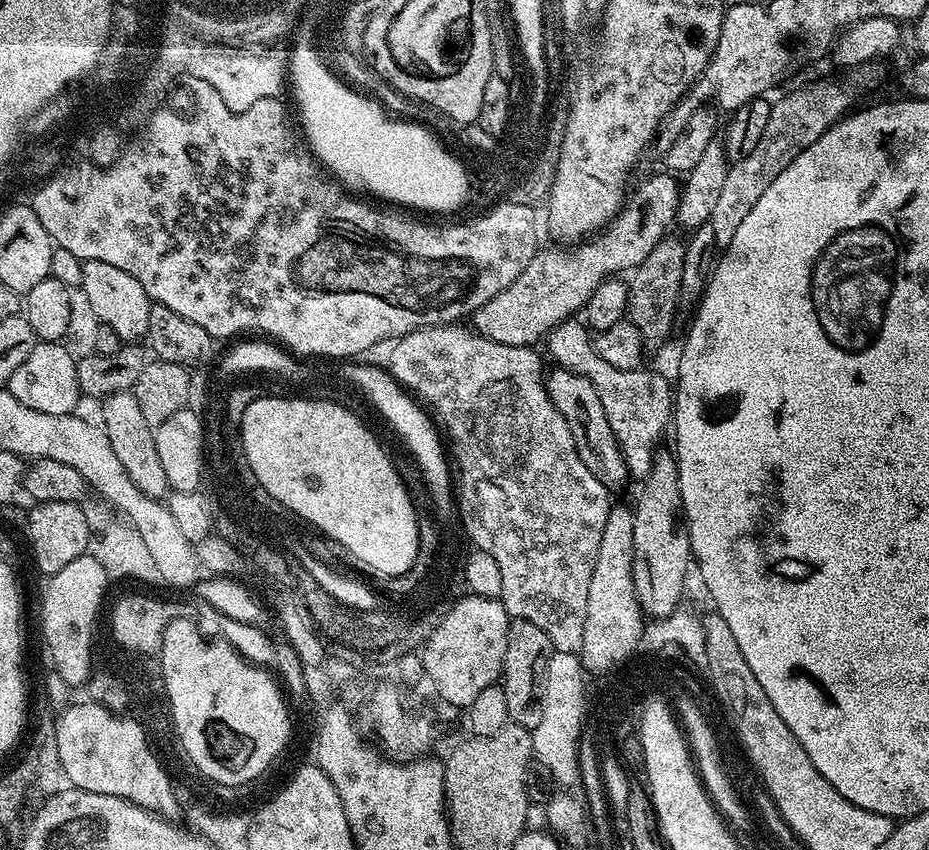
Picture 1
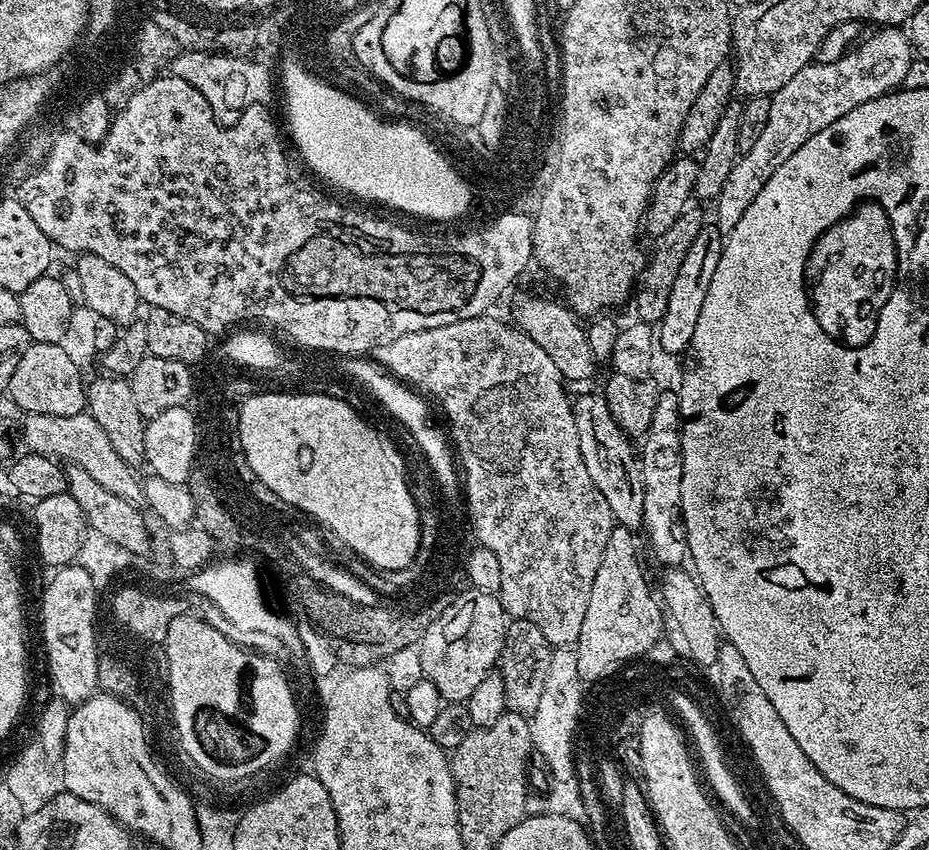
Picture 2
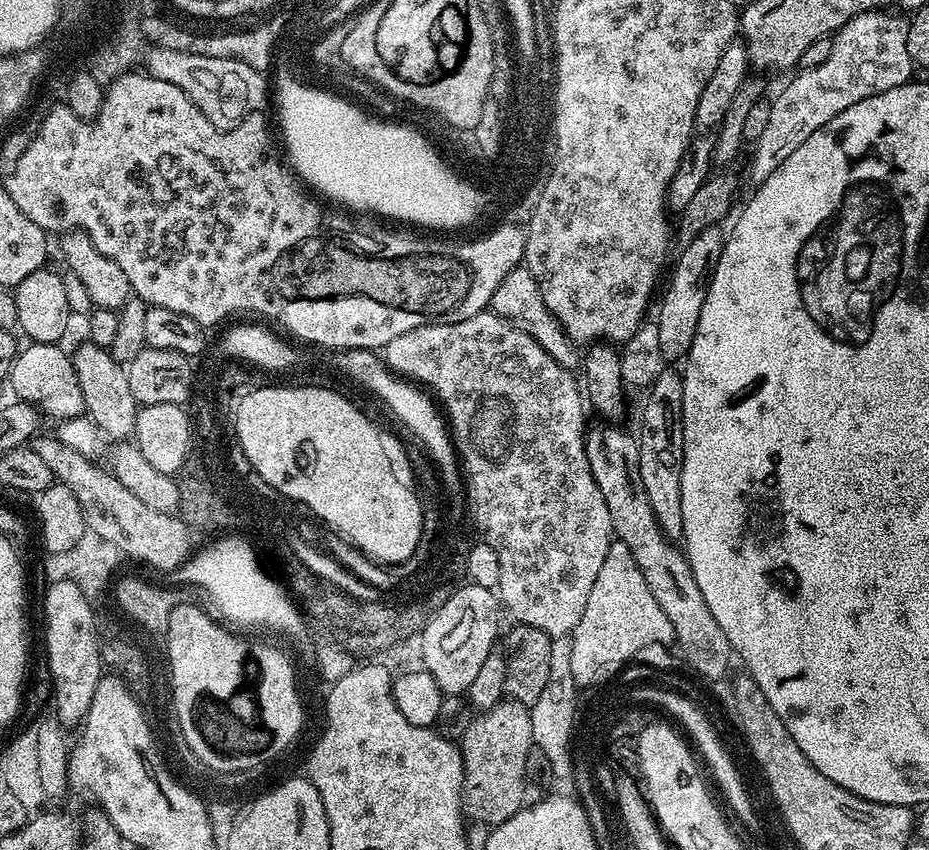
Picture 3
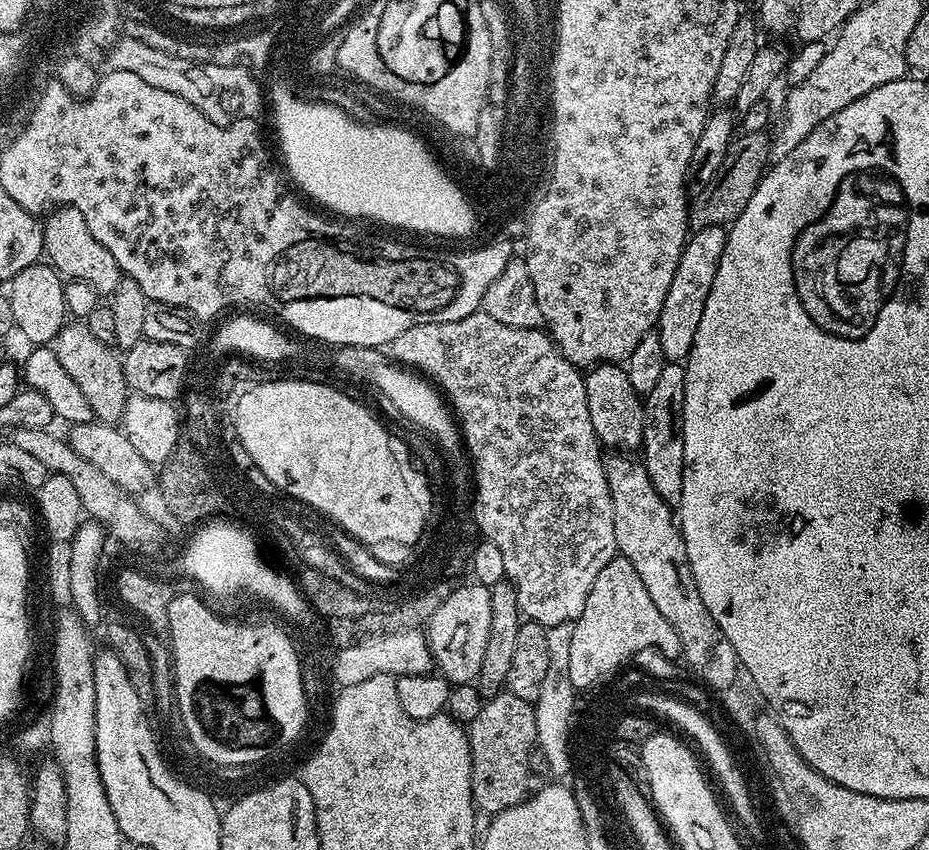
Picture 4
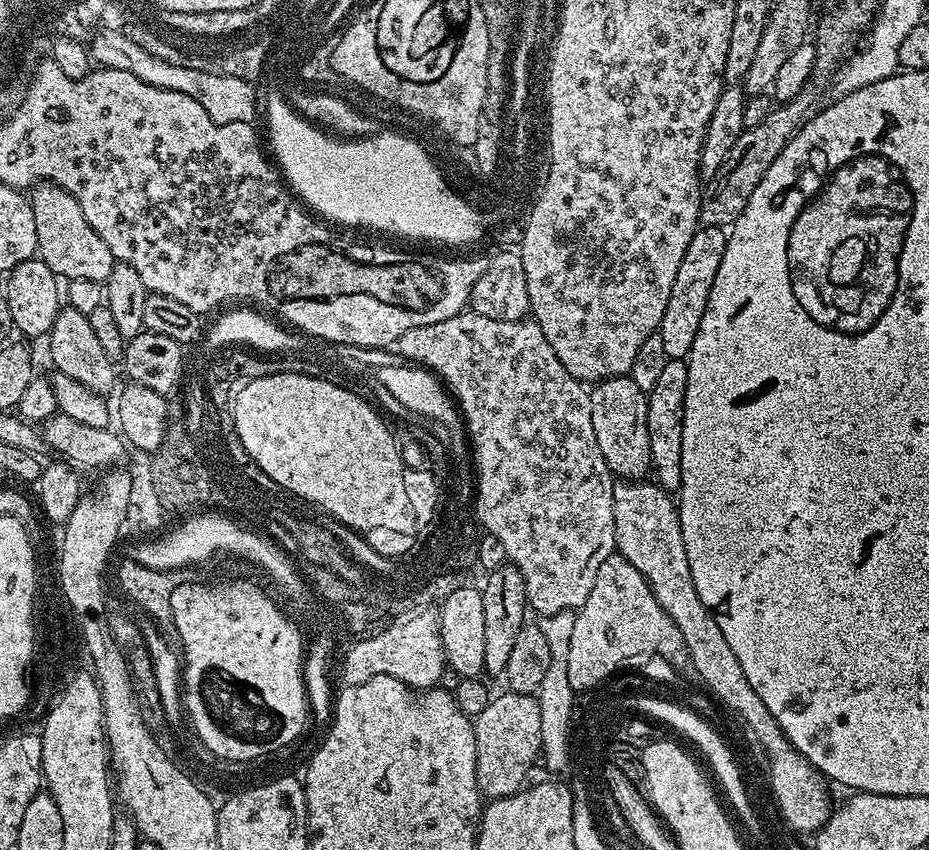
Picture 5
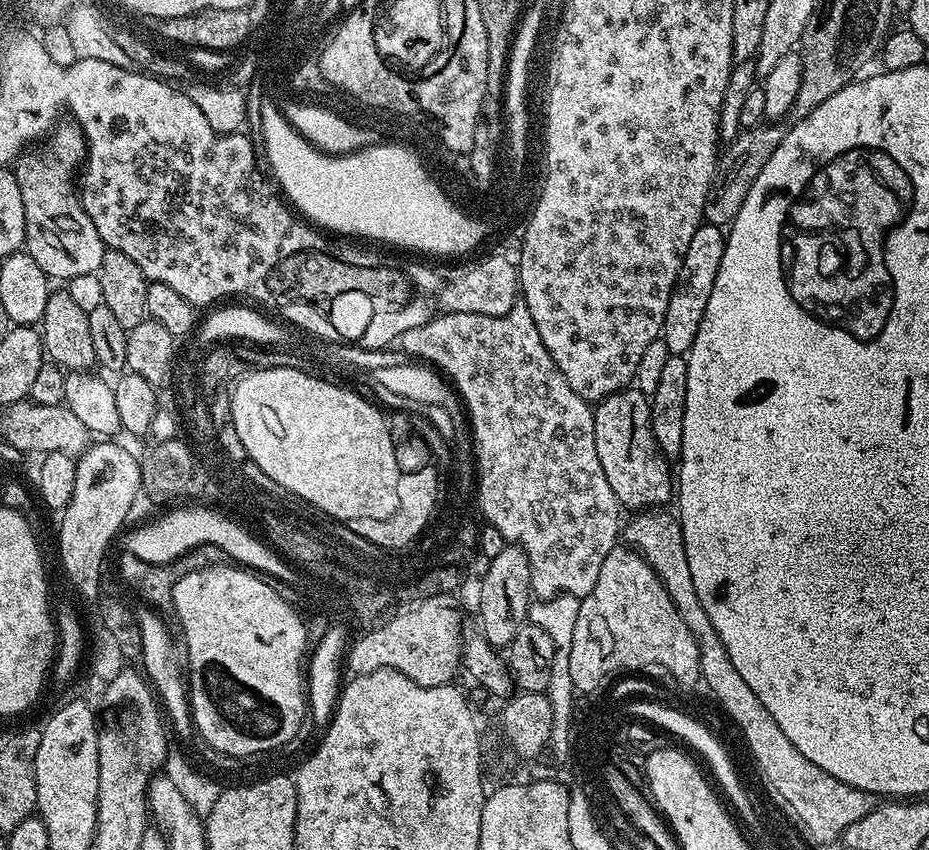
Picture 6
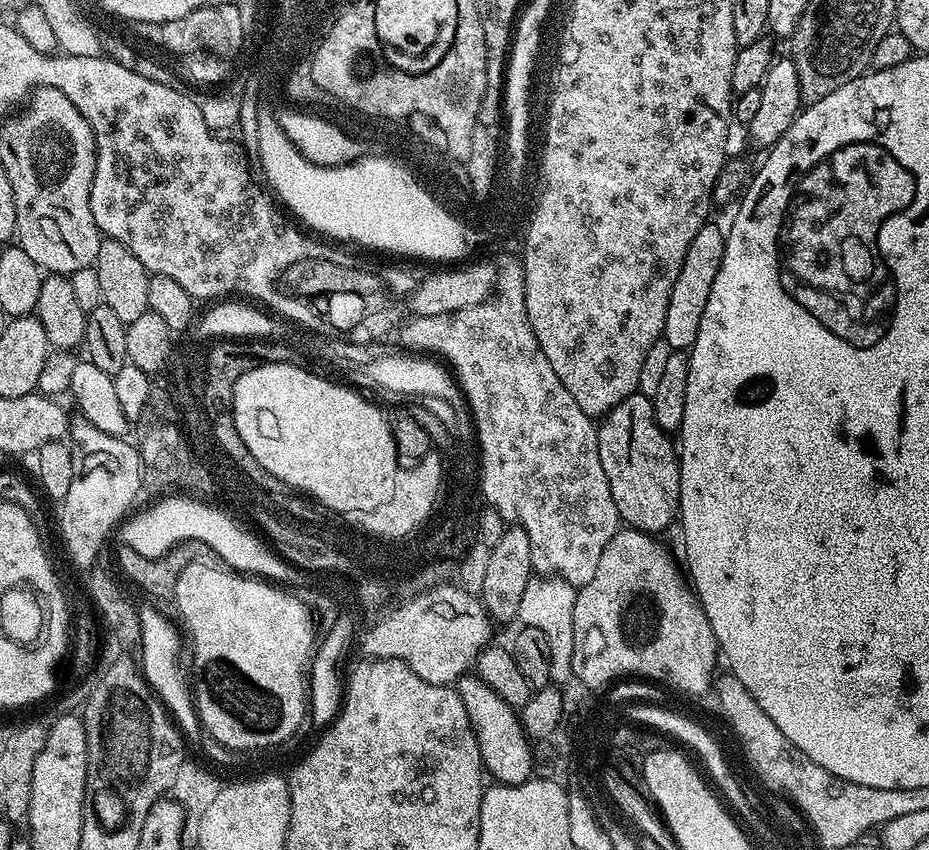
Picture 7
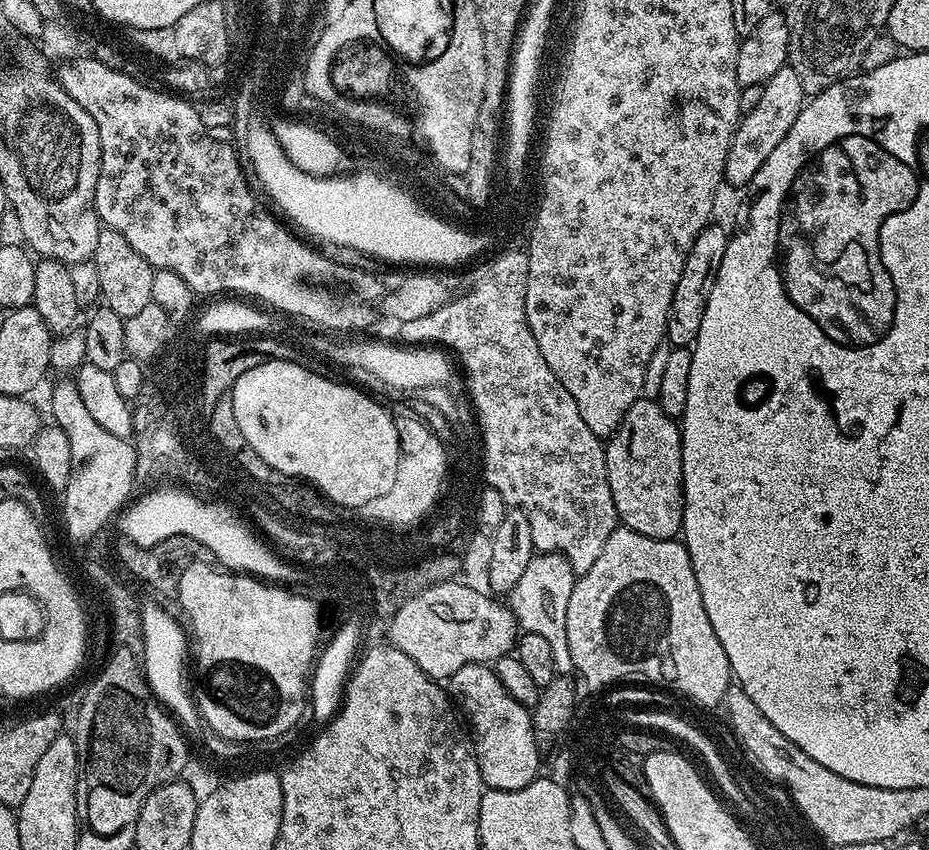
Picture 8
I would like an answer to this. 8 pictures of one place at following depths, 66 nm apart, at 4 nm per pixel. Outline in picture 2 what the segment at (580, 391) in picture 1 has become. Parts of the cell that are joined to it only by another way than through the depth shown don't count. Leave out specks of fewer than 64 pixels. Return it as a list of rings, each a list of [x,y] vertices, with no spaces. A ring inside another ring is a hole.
[[[602,394],[580,396],[572,400],[574,426],[578,426],[578,450],[582,450],[582,462],[586,462],[586,471],[594,486],[602,490],[602,498],[610,505],[613,521],[621,528],[639,529],[644,523],[642,510],[642,470],[637,449],[633,441],[614,422],[610,406]]]

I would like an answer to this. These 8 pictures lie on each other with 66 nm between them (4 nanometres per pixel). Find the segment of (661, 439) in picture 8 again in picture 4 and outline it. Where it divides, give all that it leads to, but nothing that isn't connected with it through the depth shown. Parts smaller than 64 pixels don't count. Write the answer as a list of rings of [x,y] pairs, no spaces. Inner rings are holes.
[[[601,362],[595,368],[587,369],[584,385],[590,422],[594,422],[594,434],[601,445],[620,454],[635,453],[642,442],[644,402],[641,393],[630,386],[627,367],[616,362]]]

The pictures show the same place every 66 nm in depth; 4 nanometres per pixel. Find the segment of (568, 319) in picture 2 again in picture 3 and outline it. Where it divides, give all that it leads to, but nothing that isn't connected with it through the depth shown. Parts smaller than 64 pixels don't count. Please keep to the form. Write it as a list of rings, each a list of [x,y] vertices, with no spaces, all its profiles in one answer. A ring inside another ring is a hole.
[[[528,267],[510,270],[510,274],[506,274],[502,282],[498,282],[498,290],[494,290],[490,308],[507,324],[513,324],[518,330],[522,330],[522,334],[530,334],[530,338],[534,338],[534,342],[538,342],[538,346],[542,346],[542,350],[546,350],[546,354],[550,354],[550,358],[554,358],[554,362],[562,367],[572,370],[575,369],[575,364],[577,367],[581,363],[581,349],[568,337],[562,322],[558,322],[558,318],[554,318],[554,314],[546,306],[542,290]]]

